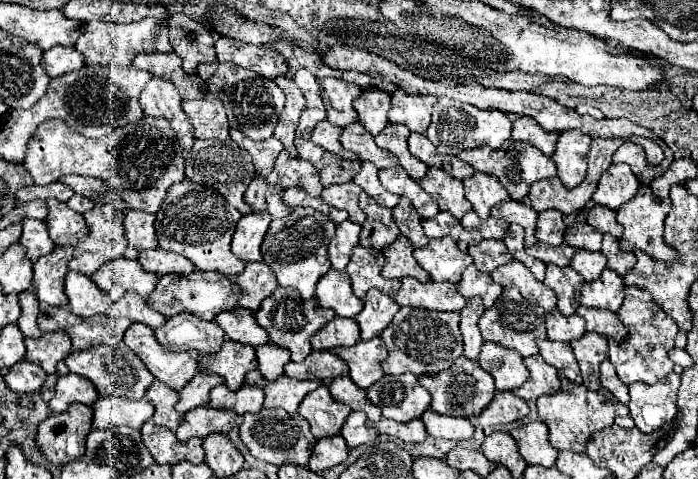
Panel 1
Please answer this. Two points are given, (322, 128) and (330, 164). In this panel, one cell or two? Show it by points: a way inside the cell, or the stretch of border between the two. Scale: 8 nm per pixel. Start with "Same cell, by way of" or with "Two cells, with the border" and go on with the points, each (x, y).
Two cells, with the border (310, 140), (312, 140), (314, 145), (322, 147), (322, 149), (342, 159), (360, 161)

